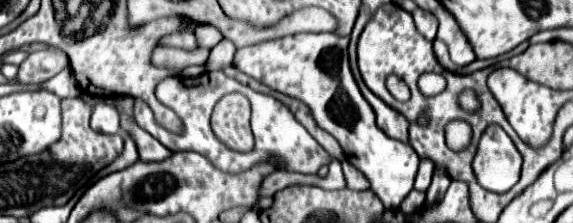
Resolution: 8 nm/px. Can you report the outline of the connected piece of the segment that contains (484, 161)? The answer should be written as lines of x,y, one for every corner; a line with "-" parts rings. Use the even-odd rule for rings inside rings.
496,124
488,126
472,160
476,182
490,192
508,192
520,178
520,172
514,172
512,152
514,158
520,158
510,136

